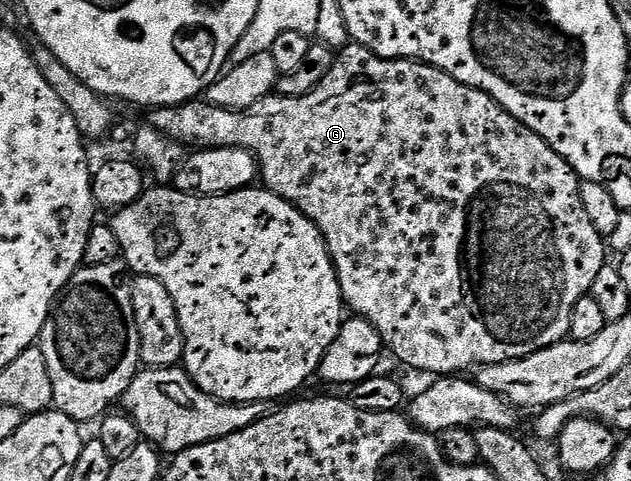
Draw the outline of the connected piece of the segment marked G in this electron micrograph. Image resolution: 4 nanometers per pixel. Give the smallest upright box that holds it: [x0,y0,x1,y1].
[148,44,607,376]

